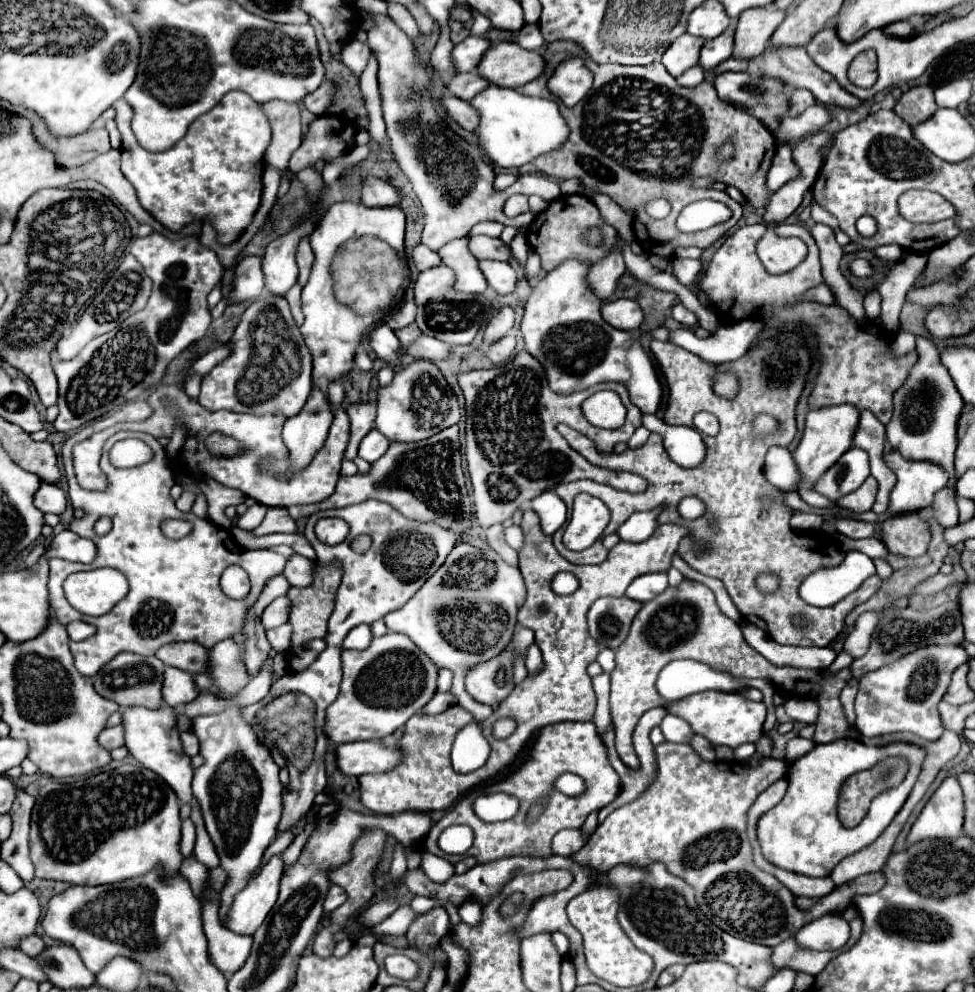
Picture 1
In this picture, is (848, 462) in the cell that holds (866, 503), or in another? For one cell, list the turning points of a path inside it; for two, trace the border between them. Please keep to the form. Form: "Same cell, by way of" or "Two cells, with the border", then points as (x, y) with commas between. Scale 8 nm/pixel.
Two cells, with the border (837, 504), (841, 497), (859, 489), (865, 482), (865, 479), (870, 476)

